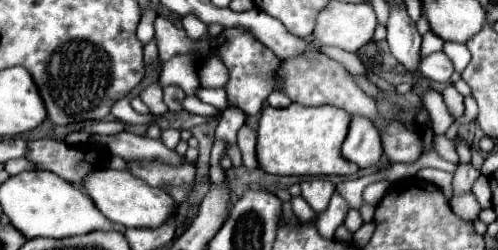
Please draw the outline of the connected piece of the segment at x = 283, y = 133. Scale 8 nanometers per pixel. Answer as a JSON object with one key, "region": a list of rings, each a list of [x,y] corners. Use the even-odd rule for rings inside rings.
{"region":[[[290,104],[288,108],[276,110],[266,106],[262,110],[256,154],[260,170],[268,174],[302,174],[302,176],[352,176],[358,172],[350,160],[342,156],[342,142],[350,128],[350,114],[334,106],[310,108],[302,104]],[[276,166],[300,166],[300,172],[276,172]]]}

